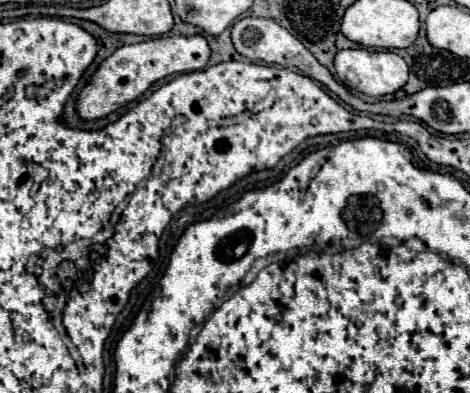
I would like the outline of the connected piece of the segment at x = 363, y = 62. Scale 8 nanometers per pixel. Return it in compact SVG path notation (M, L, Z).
M354 48L354 50L340 50L334 58L336 78L366 96L386 96L400 90L408 80L408 66L402 56L390 52L390 50L366 50L366 48Z

